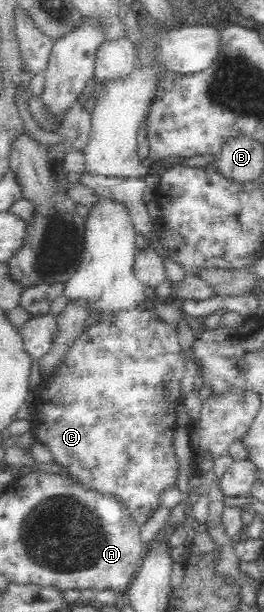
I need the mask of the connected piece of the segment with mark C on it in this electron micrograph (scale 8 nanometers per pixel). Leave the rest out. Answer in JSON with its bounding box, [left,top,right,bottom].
[29,306,186,527]

